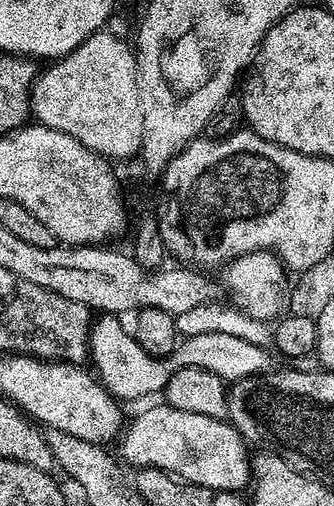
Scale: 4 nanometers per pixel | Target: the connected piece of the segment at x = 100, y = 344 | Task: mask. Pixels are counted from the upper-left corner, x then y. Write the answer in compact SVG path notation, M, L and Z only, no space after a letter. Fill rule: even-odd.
M102 314L91 323L88 356L96 368L94 372L99 383L104 385L111 396L122 402L136 400L156 392L161 393L171 380L172 374L176 370L184 369L184 365L176 360L175 351L166 357L148 354L139 343L135 342L127 327L125 330L119 320L121 319L117 315ZM146 371L150 372L154 382L146 382Z

